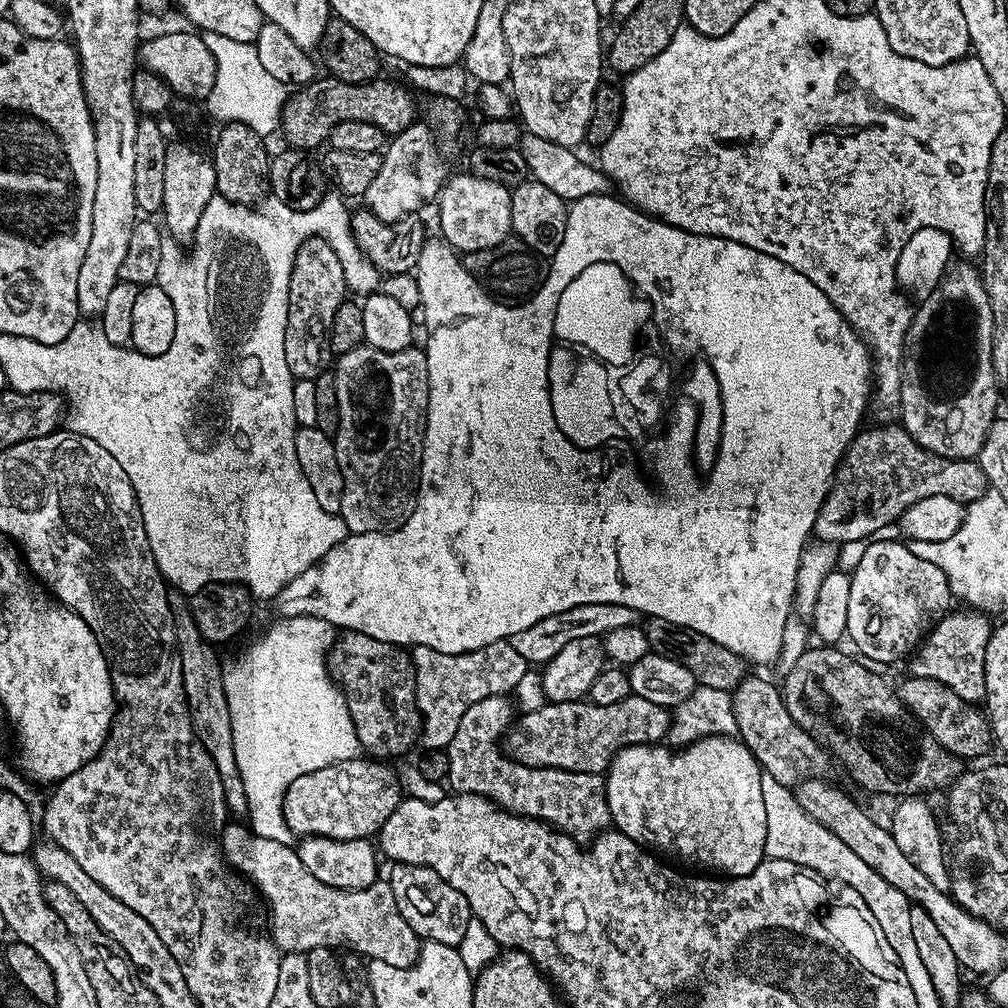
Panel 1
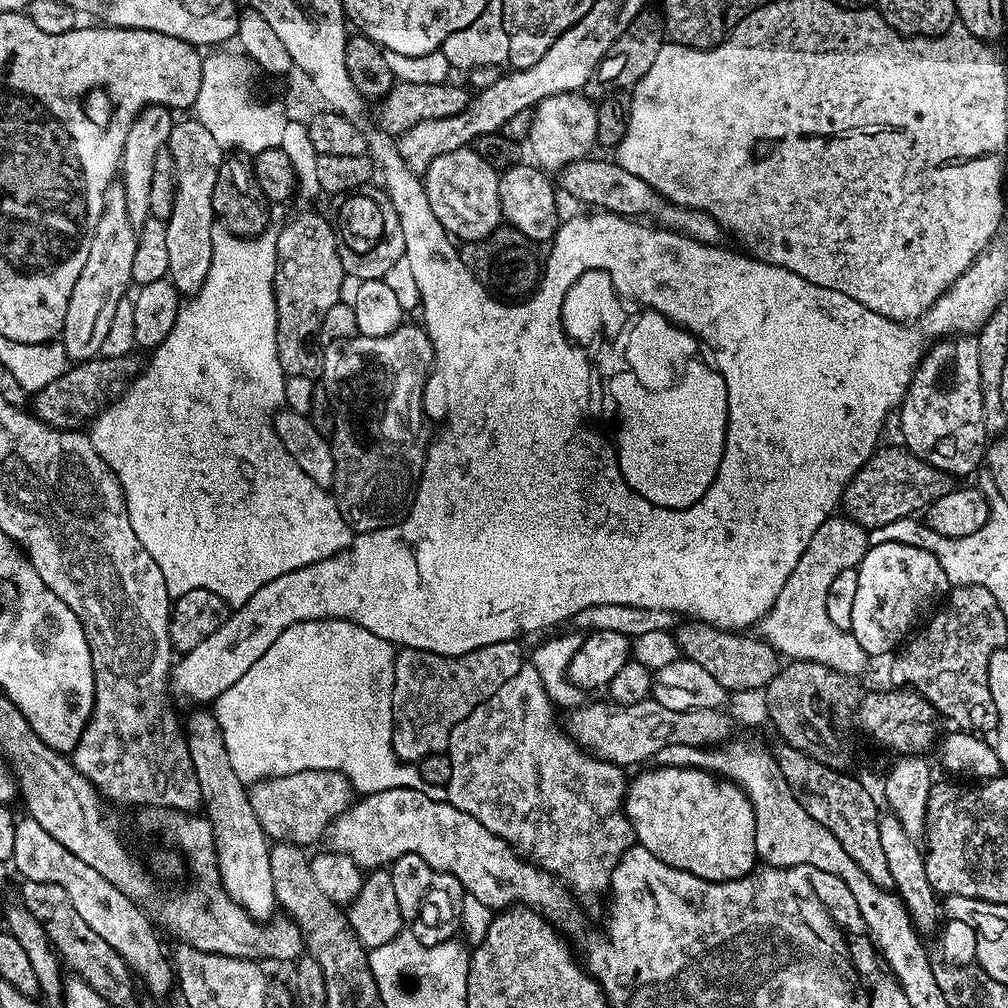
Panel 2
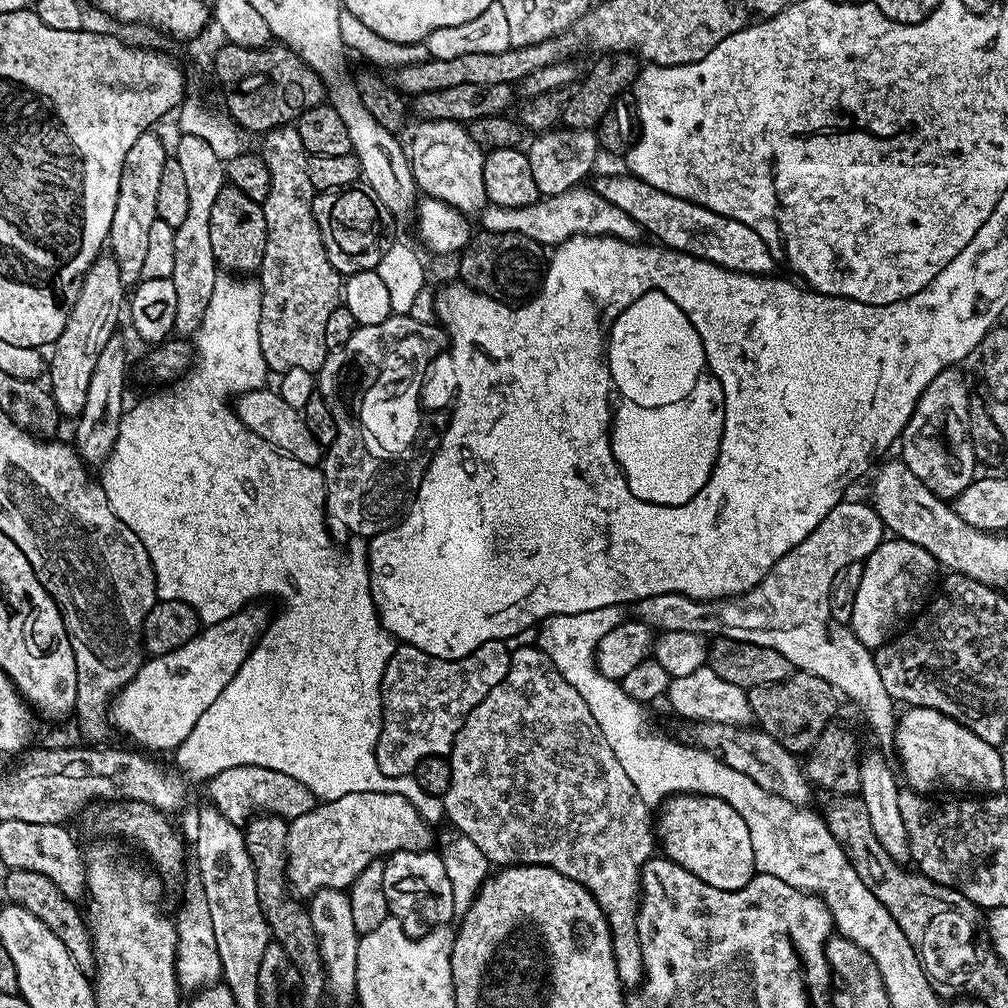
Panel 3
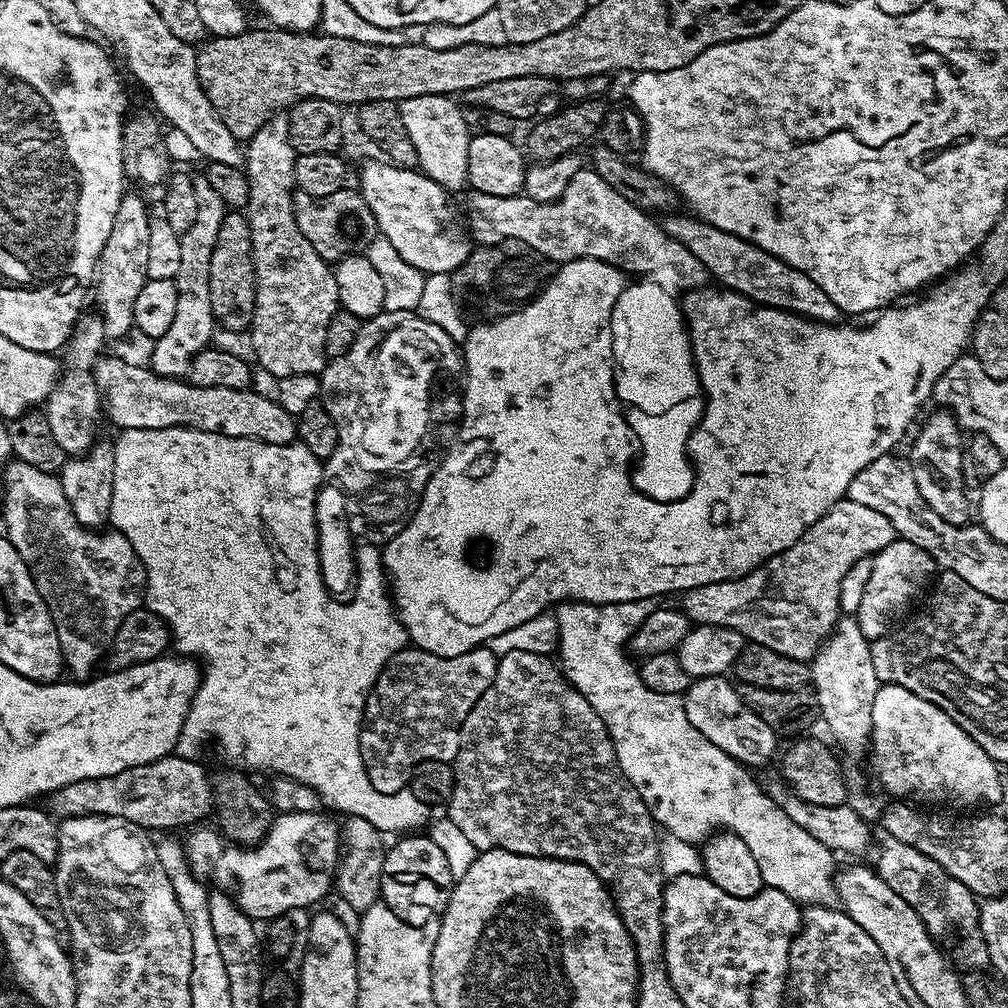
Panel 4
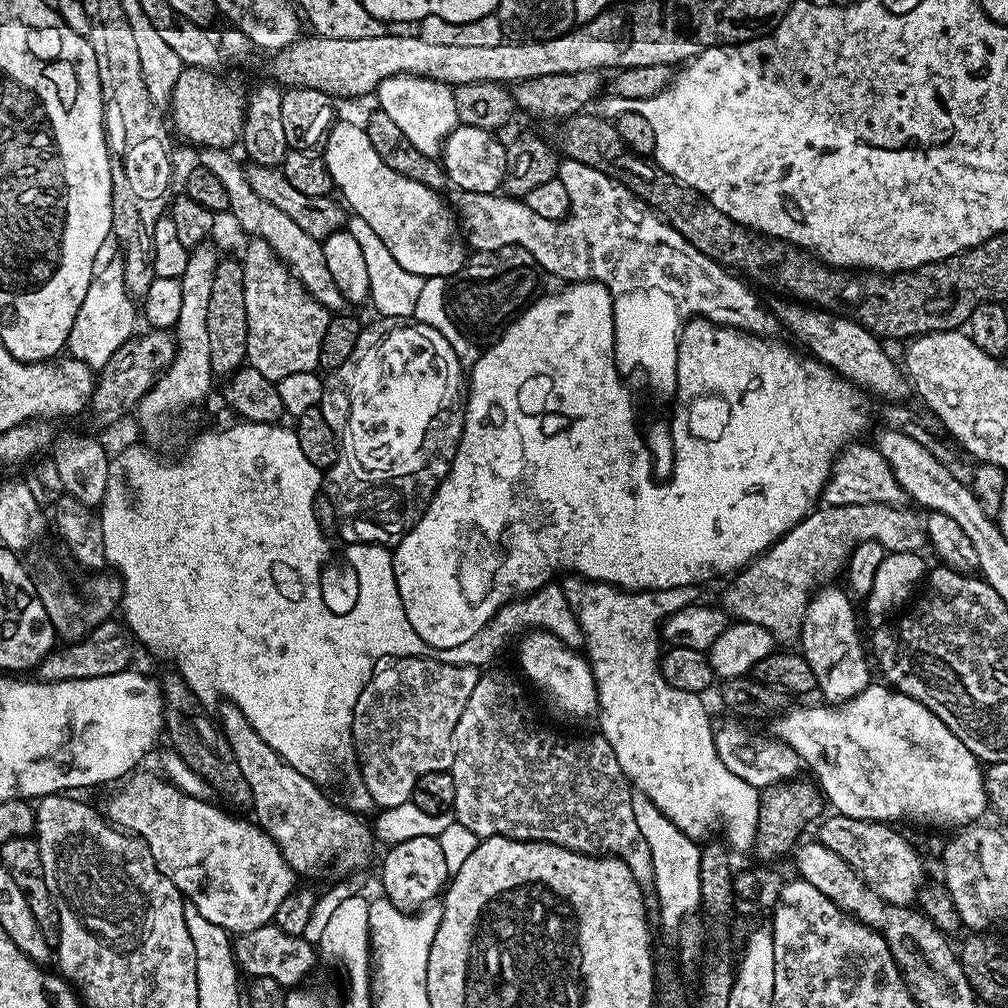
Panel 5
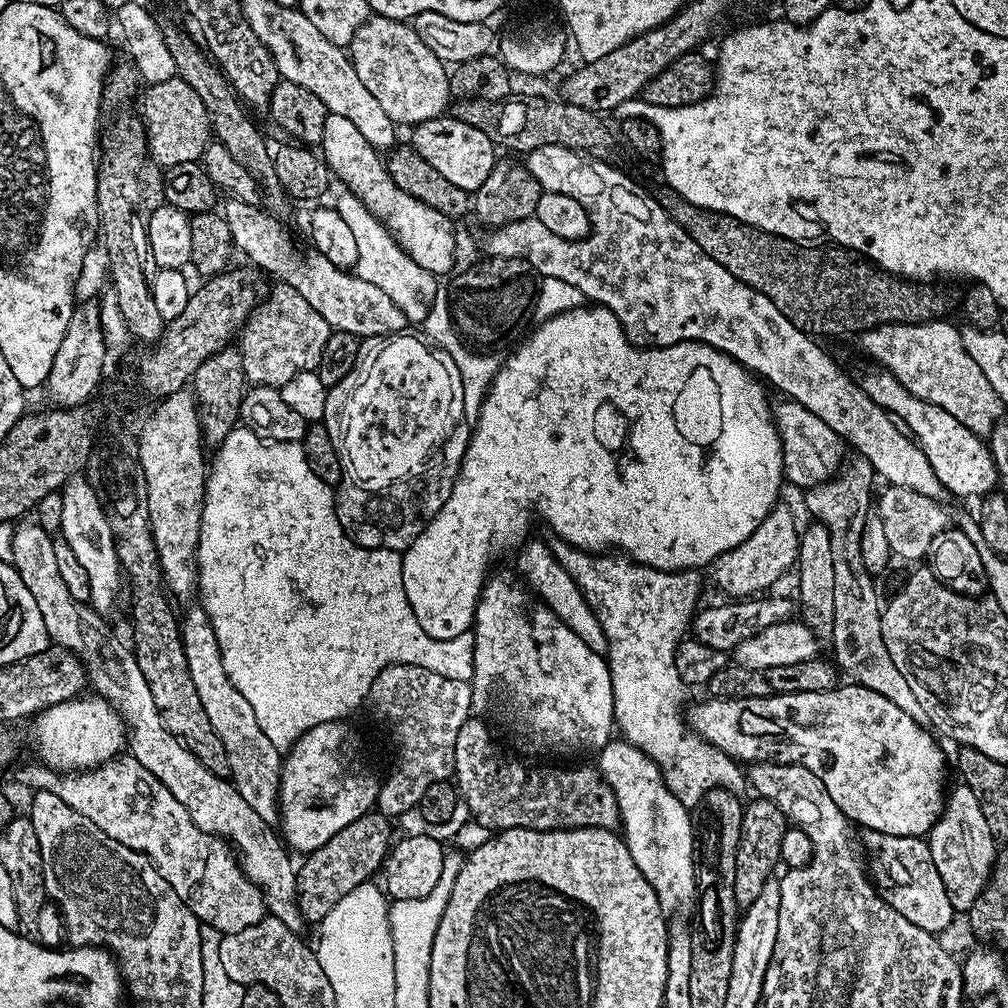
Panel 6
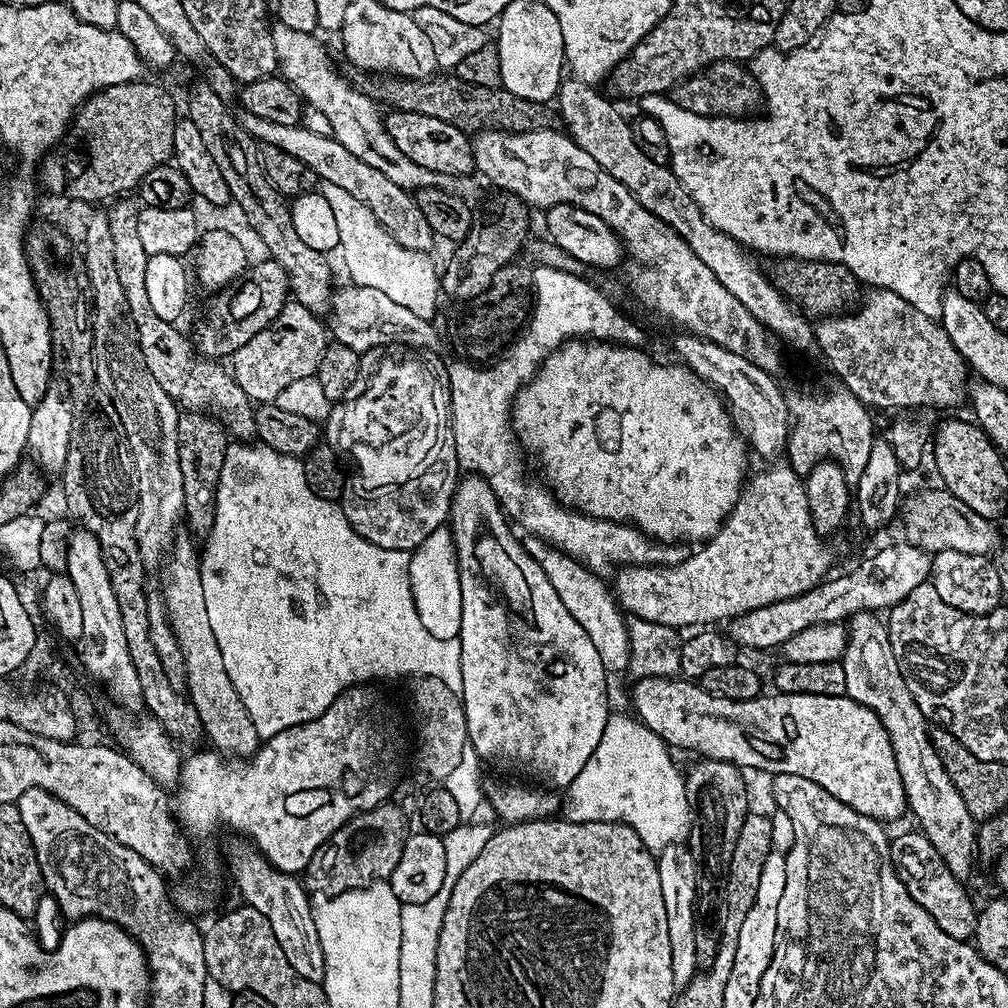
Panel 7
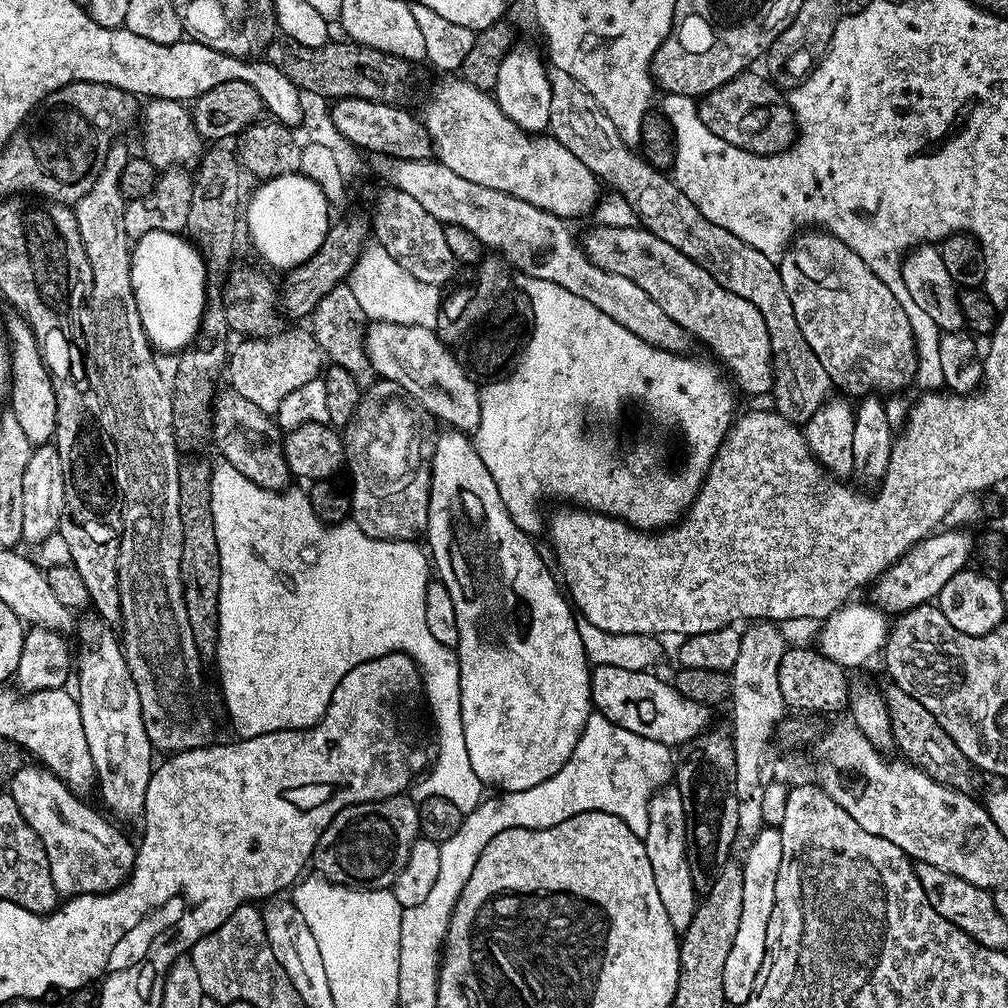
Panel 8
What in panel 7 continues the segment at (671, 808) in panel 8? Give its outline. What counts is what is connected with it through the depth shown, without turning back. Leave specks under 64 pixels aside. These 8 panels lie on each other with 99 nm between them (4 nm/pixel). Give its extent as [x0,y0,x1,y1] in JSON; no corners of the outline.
[658,843,701,989]

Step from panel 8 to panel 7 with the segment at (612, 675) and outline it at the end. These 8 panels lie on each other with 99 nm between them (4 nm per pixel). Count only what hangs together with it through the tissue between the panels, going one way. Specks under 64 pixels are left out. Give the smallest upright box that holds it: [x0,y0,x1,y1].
[632,676,906,822]

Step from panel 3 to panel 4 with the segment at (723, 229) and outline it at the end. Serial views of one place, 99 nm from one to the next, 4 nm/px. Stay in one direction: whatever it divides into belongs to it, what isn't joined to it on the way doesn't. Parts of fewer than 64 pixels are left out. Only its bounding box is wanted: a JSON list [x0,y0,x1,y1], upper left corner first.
[662,213,841,323]

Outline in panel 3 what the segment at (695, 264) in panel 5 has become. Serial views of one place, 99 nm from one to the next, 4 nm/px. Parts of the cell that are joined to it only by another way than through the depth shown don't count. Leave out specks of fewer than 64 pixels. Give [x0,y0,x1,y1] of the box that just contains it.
[479,185,642,246]

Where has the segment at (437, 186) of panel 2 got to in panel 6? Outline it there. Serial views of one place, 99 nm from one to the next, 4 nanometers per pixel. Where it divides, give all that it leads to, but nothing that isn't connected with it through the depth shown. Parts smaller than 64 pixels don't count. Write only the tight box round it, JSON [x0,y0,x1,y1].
[350,15,450,126]

